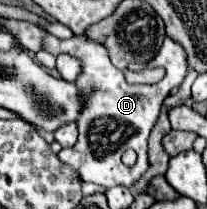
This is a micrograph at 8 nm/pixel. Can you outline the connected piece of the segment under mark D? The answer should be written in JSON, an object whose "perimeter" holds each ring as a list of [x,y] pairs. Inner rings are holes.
{"perimeter":[[[46,35],[42,41],[42,47],[54,57],[60,53],[66,53],[76,57],[82,63],[82,71],[76,77],[76,87],[86,97],[80,109],[80,115],[76,119],[76,125],[80,127],[80,137],[74,147],[62,149],[58,153],[60,161],[66,165],[72,165],[80,173],[82,181],[90,181],[108,189],[116,185],[126,185],[126,187],[134,185],[142,177],[142,173],[148,169],[146,141],[158,119],[160,105],[170,95],[170,91],[182,83],[188,71],[184,49],[166,37],[156,59],[152,59],[152,63],[146,65],[146,67],[164,67],[166,77],[156,85],[130,85],[124,79],[124,71],[114,69],[114,65],[110,63],[106,49],[100,47],[100,43],[96,41],[84,39],[84,35],[74,35],[68,41],[62,41],[54,35]],[[126,149],[134,149],[138,155],[134,167],[126,167],[120,161]]]}

